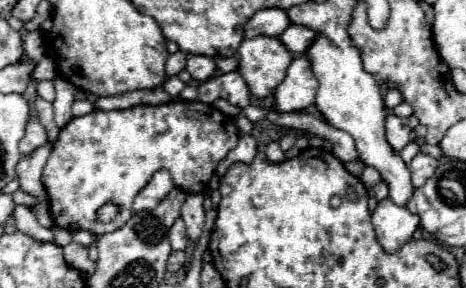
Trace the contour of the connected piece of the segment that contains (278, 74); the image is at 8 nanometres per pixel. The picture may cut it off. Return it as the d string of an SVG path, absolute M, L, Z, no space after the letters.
M256 36L238 46L238 72L254 98L266 98L284 80L292 54L278 38Z

